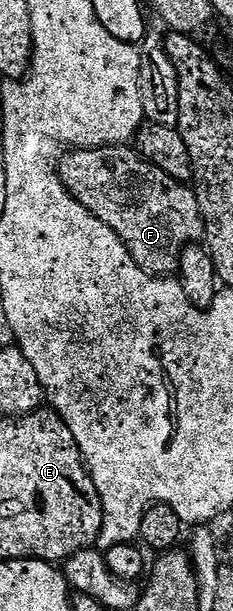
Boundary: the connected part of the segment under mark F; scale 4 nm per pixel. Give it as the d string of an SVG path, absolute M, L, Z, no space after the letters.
M122 144L73 148L66 154L60 159L59 173L67 192L123 240L135 264L148 274L172 275L182 248L204 239L205 222L192 189L146 162L136 149Z

